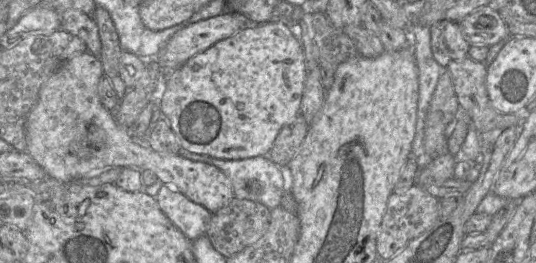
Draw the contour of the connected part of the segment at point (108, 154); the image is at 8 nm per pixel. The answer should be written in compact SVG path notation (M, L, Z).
M88 50L65 61L41 86L37 102L30 110L25 124L26 152L43 168L47 177L61 182L73 182L110 167L150 170L164 185L170 185L211 213L228 205L235 197L233 186L220 169L205 162L187 159L180 154L154 151L147 146L145 139L132 135L128 128L117 123L114 115L100 101L99 84L103 76L99 57Z

